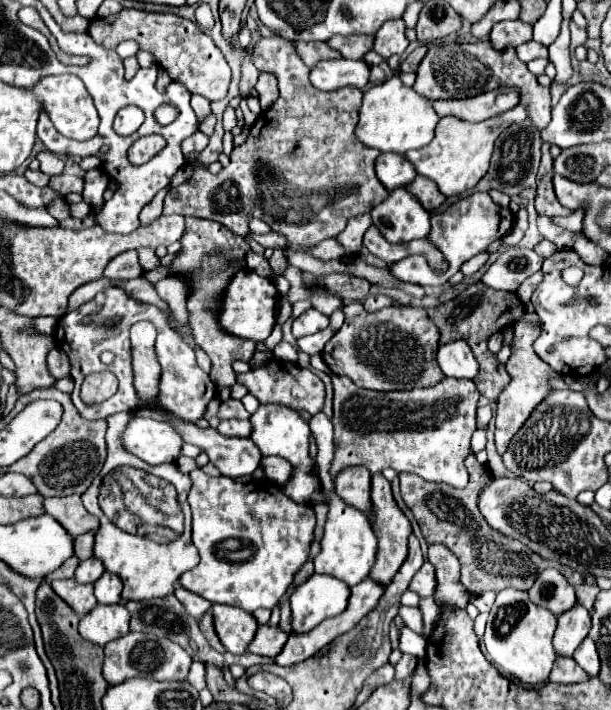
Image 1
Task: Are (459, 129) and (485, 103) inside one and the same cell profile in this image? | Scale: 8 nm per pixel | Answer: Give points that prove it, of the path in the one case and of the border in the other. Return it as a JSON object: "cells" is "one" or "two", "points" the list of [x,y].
{"cells":"two","points":[[441,117],[455,116],[460,118],[460,120],[478,123],[510,111],[521,103]]}

